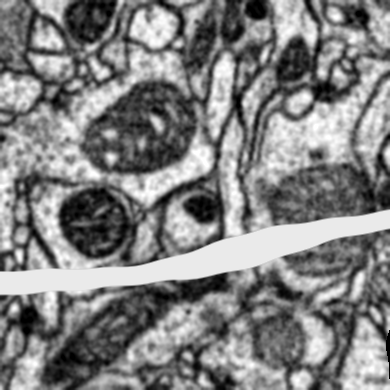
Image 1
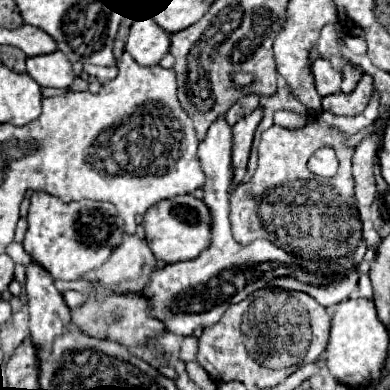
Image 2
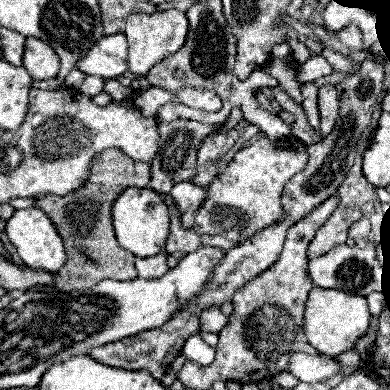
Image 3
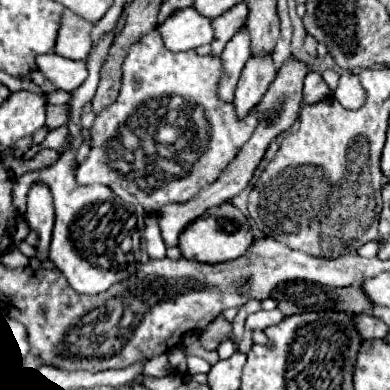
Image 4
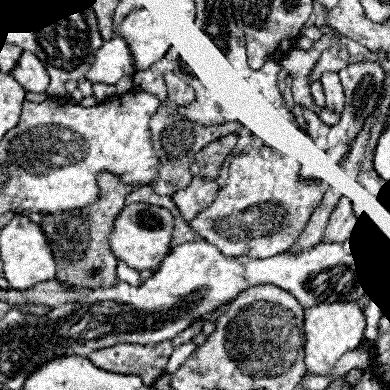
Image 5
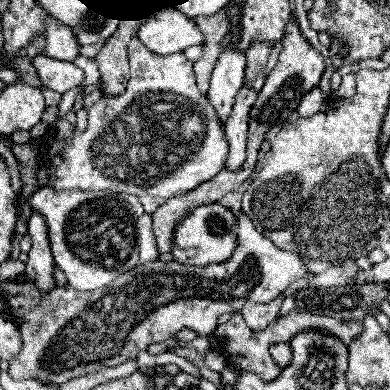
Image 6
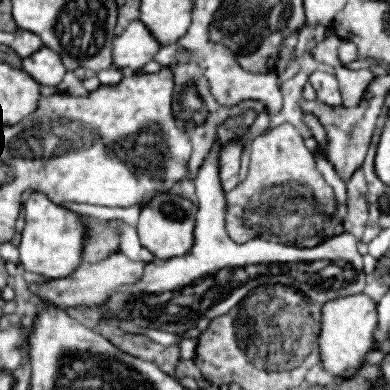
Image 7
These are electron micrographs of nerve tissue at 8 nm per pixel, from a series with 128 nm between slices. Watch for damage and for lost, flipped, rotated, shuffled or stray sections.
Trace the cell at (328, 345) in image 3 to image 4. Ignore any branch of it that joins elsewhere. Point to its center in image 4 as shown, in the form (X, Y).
(383, 380)

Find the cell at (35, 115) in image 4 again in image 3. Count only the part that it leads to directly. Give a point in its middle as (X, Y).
(5, 89)

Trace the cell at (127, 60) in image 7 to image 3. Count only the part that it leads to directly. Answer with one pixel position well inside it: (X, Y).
(108, 60)

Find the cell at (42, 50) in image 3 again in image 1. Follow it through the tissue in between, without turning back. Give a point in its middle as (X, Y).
(53, 68)

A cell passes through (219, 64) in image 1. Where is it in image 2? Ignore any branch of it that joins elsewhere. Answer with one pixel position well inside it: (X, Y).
(196, 293)

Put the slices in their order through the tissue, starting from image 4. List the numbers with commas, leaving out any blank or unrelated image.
4, 6, 1, 2, 7, 5, 3

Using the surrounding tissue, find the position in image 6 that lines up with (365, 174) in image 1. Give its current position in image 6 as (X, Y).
(367, 183)

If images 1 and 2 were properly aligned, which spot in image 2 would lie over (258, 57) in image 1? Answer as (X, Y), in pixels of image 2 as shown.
(262, 78)

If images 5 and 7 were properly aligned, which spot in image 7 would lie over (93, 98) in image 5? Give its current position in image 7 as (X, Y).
(104, 88)

